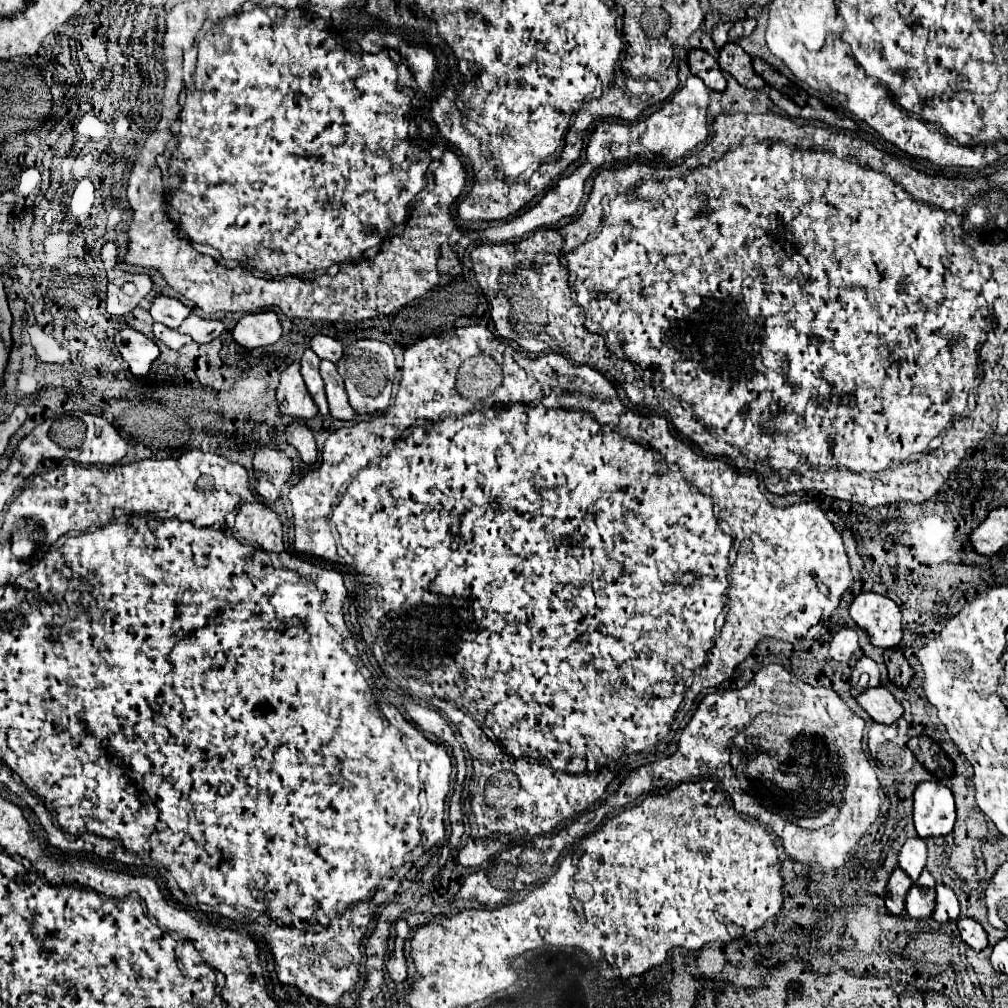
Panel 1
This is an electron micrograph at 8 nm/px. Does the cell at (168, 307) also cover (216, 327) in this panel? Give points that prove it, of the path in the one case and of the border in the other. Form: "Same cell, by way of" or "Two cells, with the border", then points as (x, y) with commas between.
Two cells, with the border (178, 329), (183, 324), (183, 321), (185, 321), (185, 319), (187, 319), (187, 317), (189, 317), (189, 315), (194, 312)

